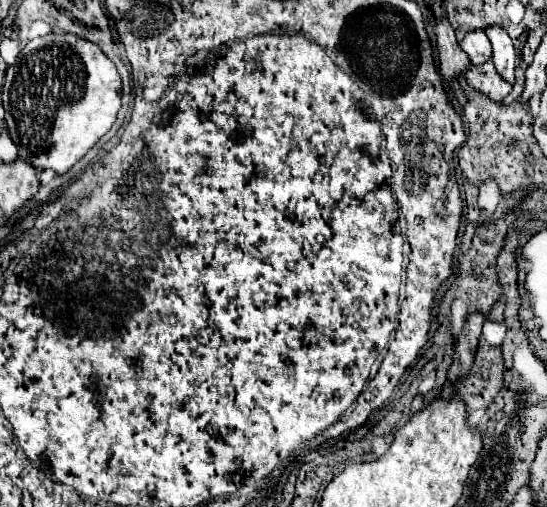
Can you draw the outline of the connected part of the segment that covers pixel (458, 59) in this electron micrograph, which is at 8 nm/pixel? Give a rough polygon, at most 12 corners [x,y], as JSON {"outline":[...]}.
{"outline":[[446,17],[436,23],[440,73],[446,81],[470,67]]}

